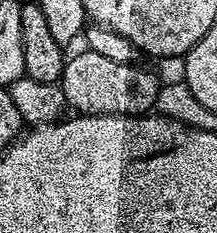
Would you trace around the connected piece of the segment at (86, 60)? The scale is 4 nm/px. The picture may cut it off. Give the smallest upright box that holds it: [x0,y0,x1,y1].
[61,50,161,116]

